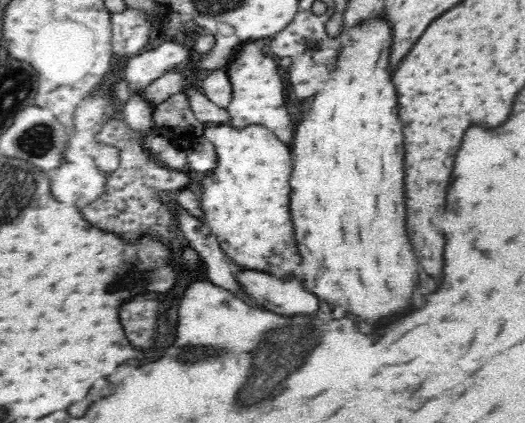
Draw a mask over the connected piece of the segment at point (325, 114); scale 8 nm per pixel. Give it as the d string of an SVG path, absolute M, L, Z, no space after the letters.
M382 8L381 10L370 10L369 18L360 22L356 26L356 34L352 34L352 38L348 38L346 45L340 48L337 55L334 68L328 74L328 82L325 82L324 88L314 96L312 106L308 108L308 114L297 123L292 142L290 143L293 152L293 168L290 179L292 189L292 216L294 216L294 226L296 226L296 240L298 240L298 248L302 254L302 264L306 266L304 270L304 280L308 282L308 286L312 286L312 292L320 298L320 300L328 300L332 304L340 304L344 306L346 312L352 312L356 316L362 316L366 320L372 322L380 322L382 318L388 318L392 314L402 312L404 308L408 308L406 302L410 302L414 284L416 284L416 256L412 252L410 240L406 236L406 208L404 208L404 124L400 120L398 114L398 90L394 86L392 80L392 62L390 62L390 52L394 46L394 32L396 24L391 18L390 11Z

